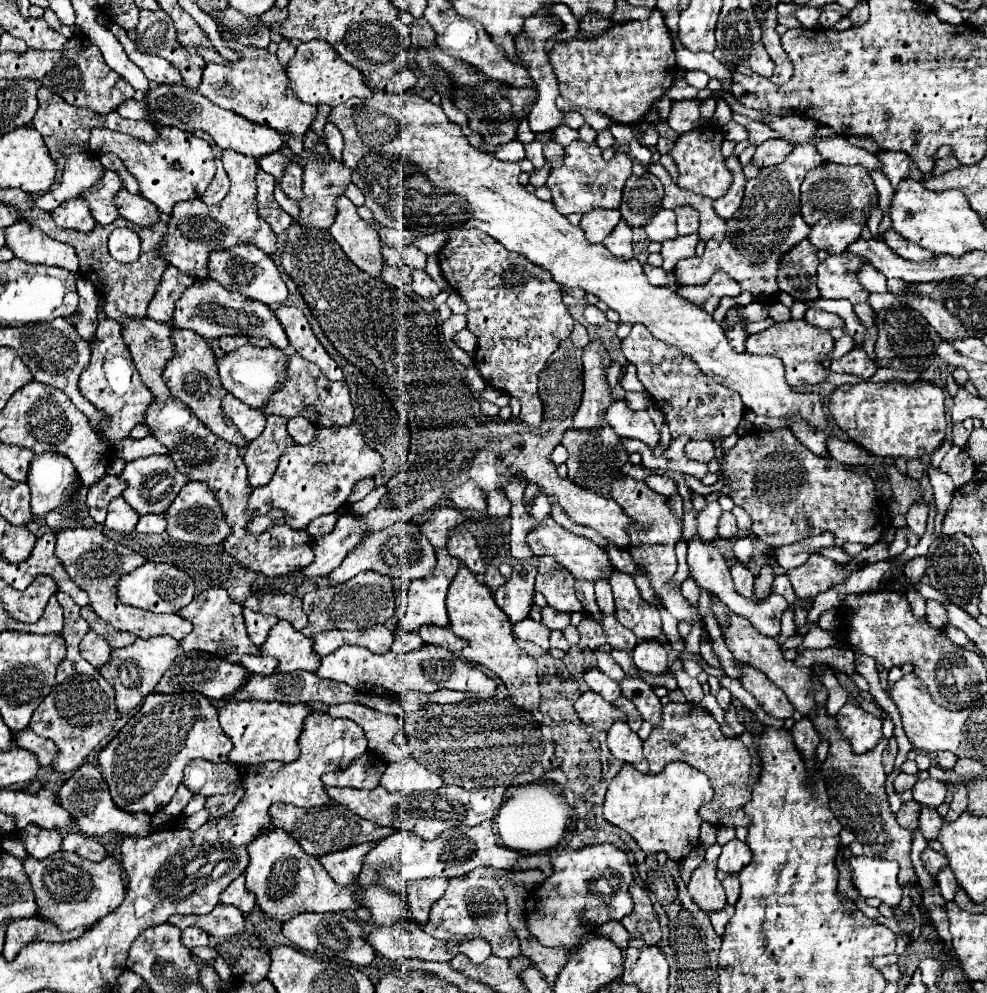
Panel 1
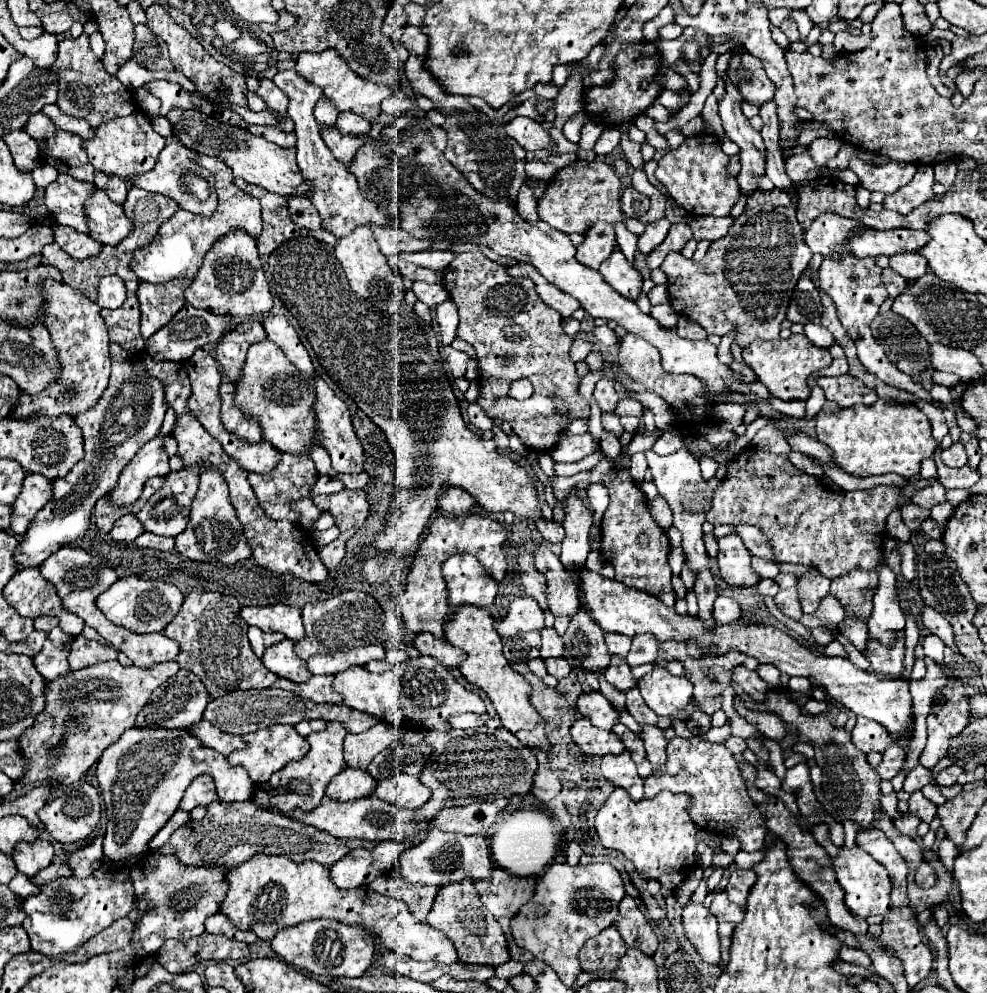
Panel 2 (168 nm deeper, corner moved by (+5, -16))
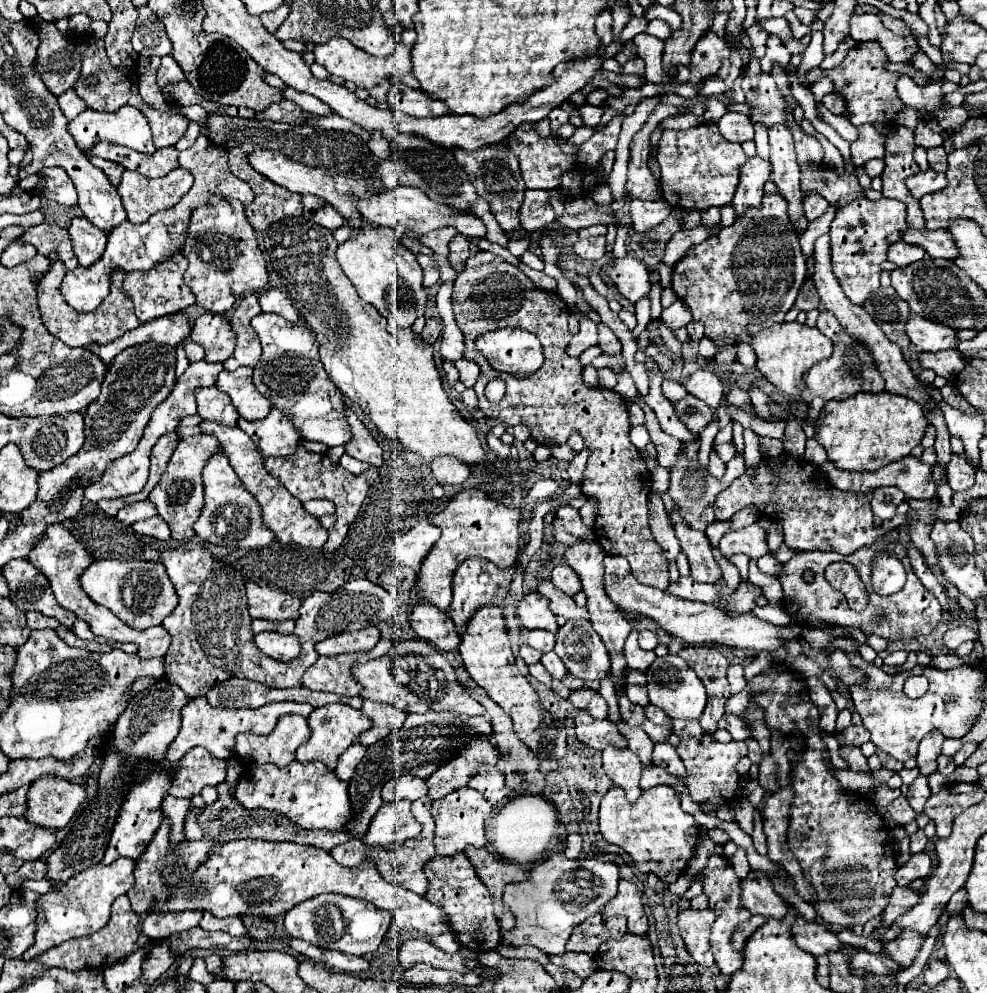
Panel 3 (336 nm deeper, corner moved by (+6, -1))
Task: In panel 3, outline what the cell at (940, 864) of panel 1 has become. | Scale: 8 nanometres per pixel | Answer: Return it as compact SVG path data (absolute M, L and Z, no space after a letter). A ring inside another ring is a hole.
M921 851L921 853L915 853L907 865L899 867L897 869L897 885L909 885L913 879L927 879L933 871L933 861L929 857L929 853Z

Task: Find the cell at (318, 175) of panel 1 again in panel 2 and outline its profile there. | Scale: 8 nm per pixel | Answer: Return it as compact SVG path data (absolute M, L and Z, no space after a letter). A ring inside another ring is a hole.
M284 70L274 76L274 84L284 90L290 96L290 106L288 106L288 116L294 120L294 134L298 138L296 150L298 150L298 166L304 174L304 178L312 184L312 194L310 200L316 208L320 208L320 218L322 218L322 228L332 232L336 238L348 236L356 226L380 226L380 228L394 228L394 216L382 212L374 200L368 200L362 196L358 190L354 174L348 170L346 164L338 162L328 146L322 142L318 124L314 120L314 106L318 98L322 96L322 90L310 82L306 82L302 76L298 76L294 70Z

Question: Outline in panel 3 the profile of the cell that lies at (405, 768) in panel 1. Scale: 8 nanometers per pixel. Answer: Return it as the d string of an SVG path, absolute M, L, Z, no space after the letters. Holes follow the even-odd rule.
M399 775L389 779L383 785L383 803L393 803L399 799L421 799L427 793L427 785L421 777L413 777L413 775Z

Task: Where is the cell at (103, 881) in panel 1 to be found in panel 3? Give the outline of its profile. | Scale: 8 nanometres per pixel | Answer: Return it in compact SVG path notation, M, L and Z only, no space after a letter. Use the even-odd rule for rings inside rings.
M119 857L111 865L91 865L77 875L73 875L69 881L51 881L53 891L47 895L41 895L37 899L37 931L35 931L35 943L27 949L23 959L31 959L39 953L43 953L49 947L55 947L67 939L83 937L89 933L99 931L101 927L107 925L109 913L111 913L111 903L119 897L125 895L135 879L133 879L133 867L135 861L127 857Z

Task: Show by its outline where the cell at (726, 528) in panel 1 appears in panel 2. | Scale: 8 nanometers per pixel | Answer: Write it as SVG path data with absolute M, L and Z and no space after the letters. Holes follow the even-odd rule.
M732 534L718 540L718 568L720 576L730 586L754 586L760 582L760 576L752 570L752 556L742 544L740 536Z

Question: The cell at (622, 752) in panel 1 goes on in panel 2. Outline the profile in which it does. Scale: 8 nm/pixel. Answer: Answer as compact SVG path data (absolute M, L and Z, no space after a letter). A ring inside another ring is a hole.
M622 752L618 756L614 756L614 754L604 756L602 774L616 788L624 788L634 802L644 800L644 780L638 776L636 766L630 758L630 752Z

